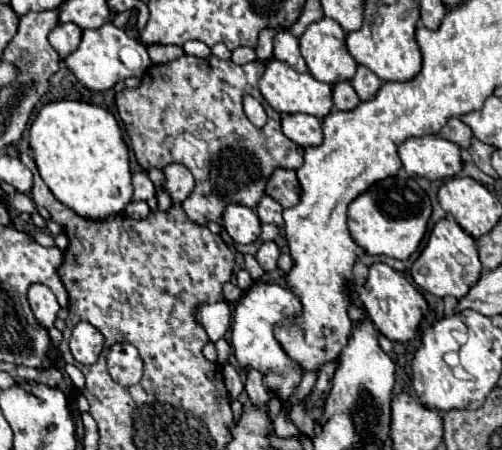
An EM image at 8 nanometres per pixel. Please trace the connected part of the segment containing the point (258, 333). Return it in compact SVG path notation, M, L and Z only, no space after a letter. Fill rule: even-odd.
M254 284L246 296L238 302L236 312L234 312L234 322L232 322L232 336L230 344L232 350L240 362L242 368L256 368L264 374L264 386L270 390L278 390L280 398L288 398L292 390L298 386L302 378L302 370L286 356L282 346L272 334L272 328L276 322L290 318L300 312L300 300L284 286L276 284Z

